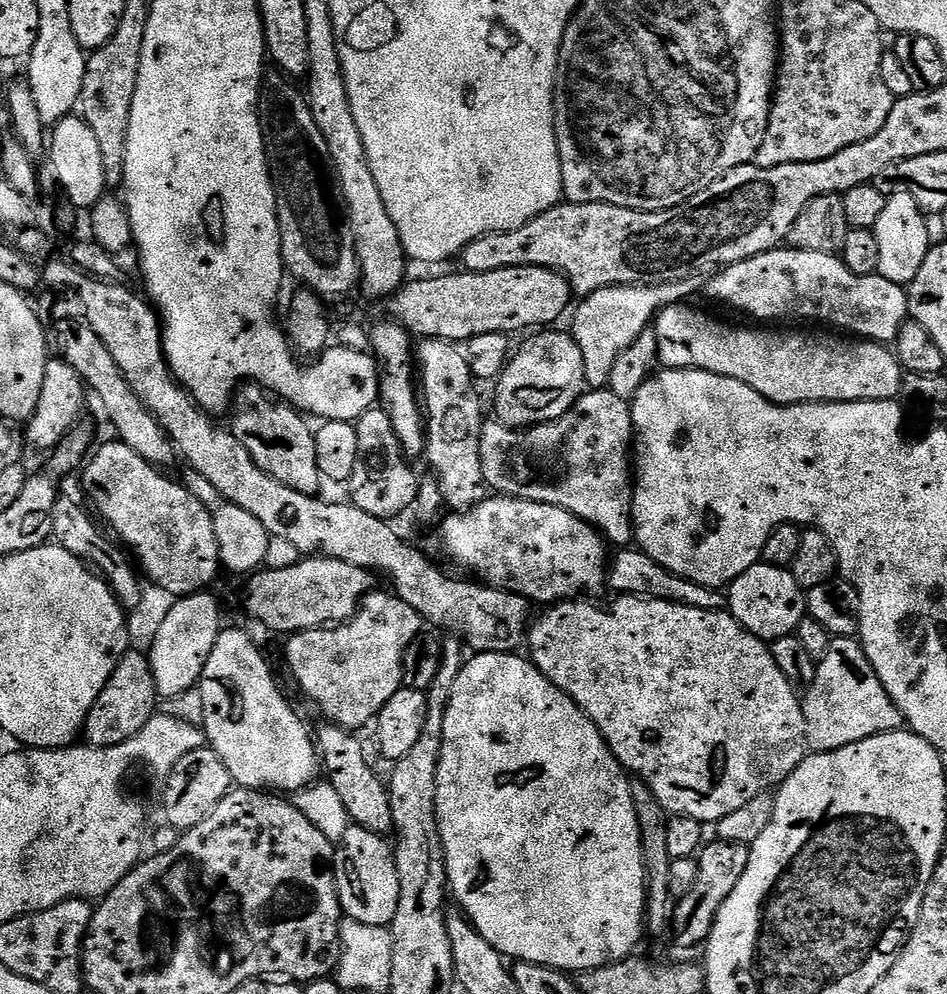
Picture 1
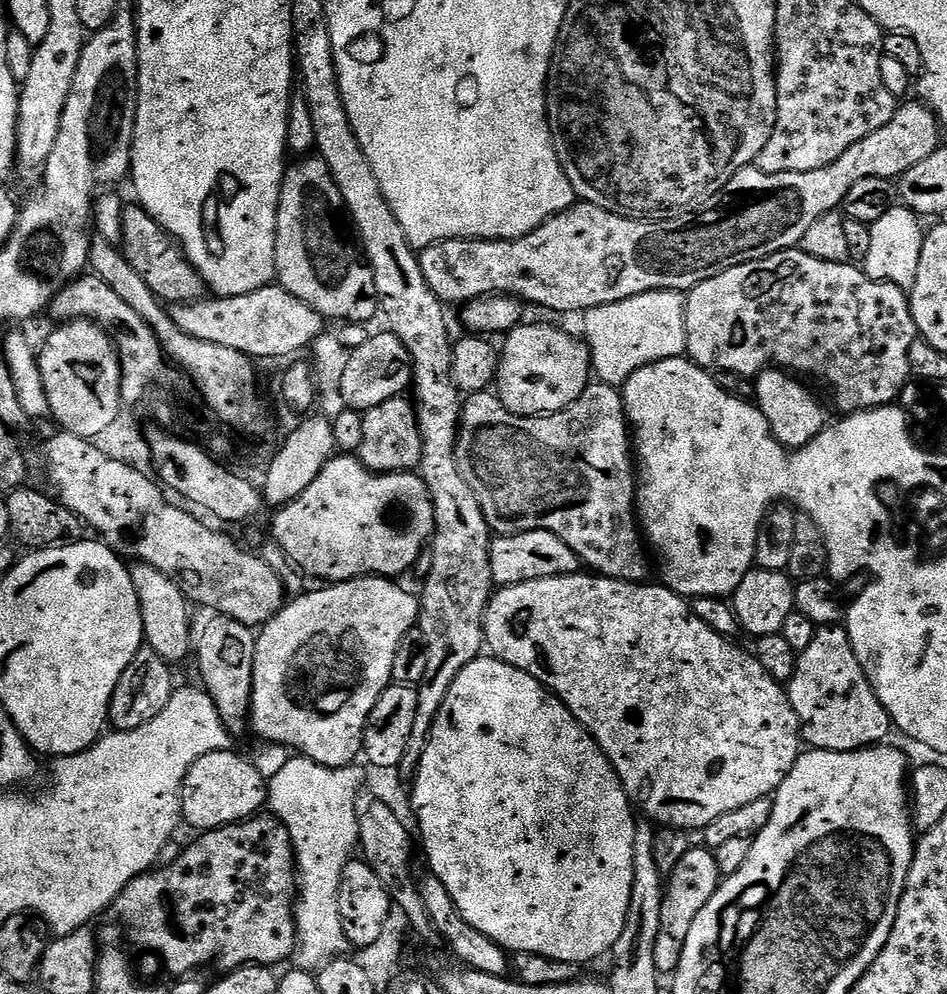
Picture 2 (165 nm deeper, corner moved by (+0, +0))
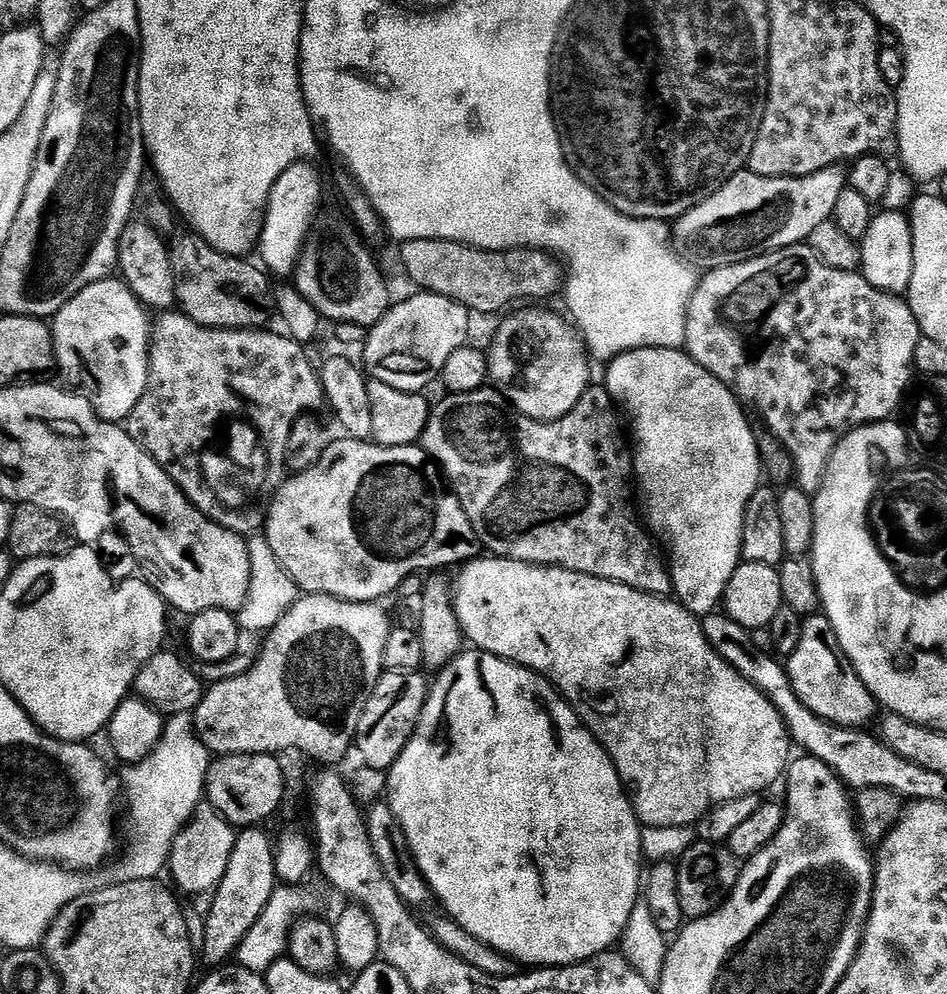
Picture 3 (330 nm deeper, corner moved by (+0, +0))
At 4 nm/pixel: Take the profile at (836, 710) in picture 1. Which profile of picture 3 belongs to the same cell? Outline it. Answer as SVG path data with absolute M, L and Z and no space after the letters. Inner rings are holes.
M817 614L805 619L802 642L798 642L798 650L787 657L786 667L794 694L826 722L837 724L840 728L864 730L878 713L876 700L854 670L846 650L842 650L842 642L838 642L838 634L834 634L834 626L827 616Z

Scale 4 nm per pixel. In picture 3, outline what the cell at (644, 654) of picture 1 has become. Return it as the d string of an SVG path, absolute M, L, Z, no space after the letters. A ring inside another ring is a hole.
M477 558L461 567L460 581L455 581L454 588L454 603L456 606L456 613L458 614L458 622L460 629L464 632L464 639L473 649L489 652L494 654L499 660L509 660L511 664L520 664L523 668L529 668L532 672L537 672L539 676L544 676L552 685L556 687L557 692L564 697L565 700L571 704L573 710L577 712L581 720L584 721L586 727L596 735L596 741L608 751L608 756L614 762L614 766L618 770L621 782L624 783L625 789L630 793L632 807L636 810L636 819L640 821L641 825L650 828L662 827L689 827L700 823L700 819L710 811L712 805L721 804L722 802L730 802L734 798L742 798L743 796L755 796L757 794L764 794L764 791L775 782L776 779L783 777L787 773L790 757L794 752L794 745L788 734L788 727L784 725L782 714L778 714L778 710L774 706L774 702L770 702L770 698L766 698L766 694L762 694L762 690L758 690L748 681L745 676L738 674L738 670L734 670L734 666L730 666L730 662L726 662L719 654L710 646L710 642L704 633L704 625L697 617L693 616L683 604L677 602L672 598L665 598L662 596L651 596L645 592L634 590L625 584L619 584L613 580L603 580L602 578L594 578L590 574L582 574L574 570L566 570L565 568L550 568L542 564L523 564L517 560L501 560L499 558Z

